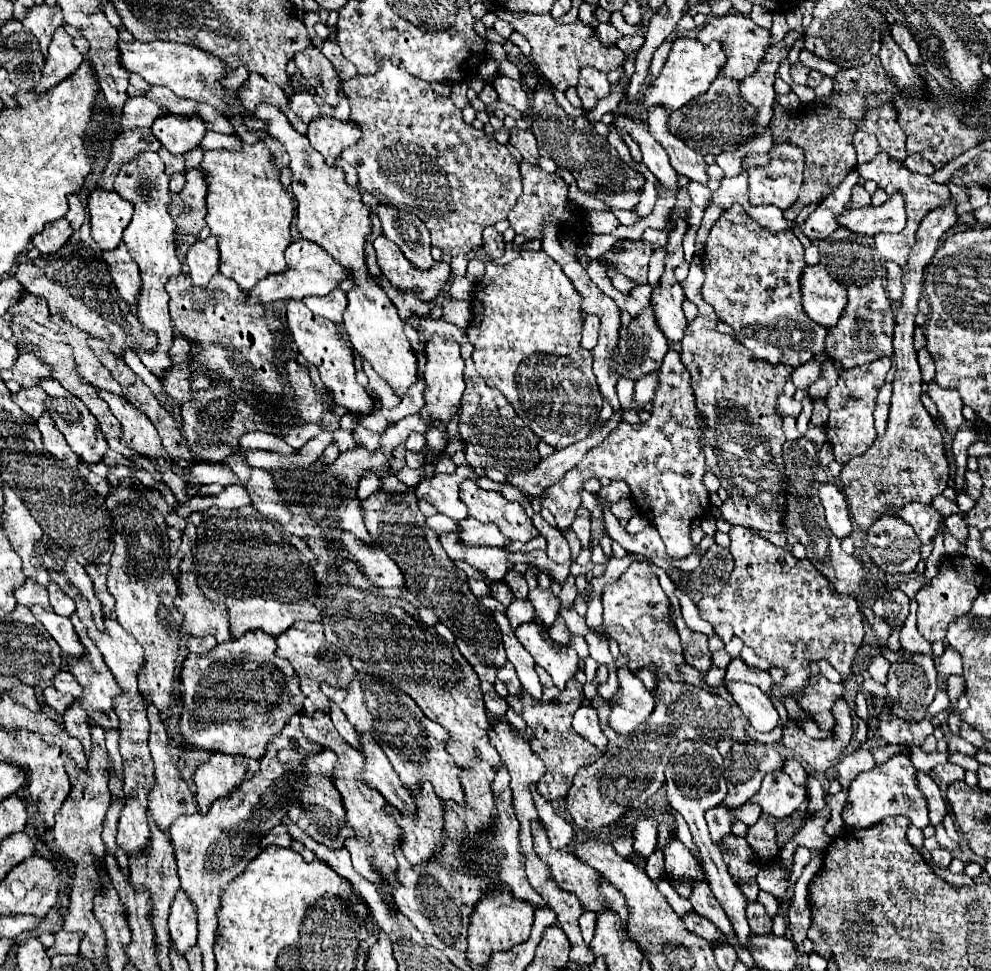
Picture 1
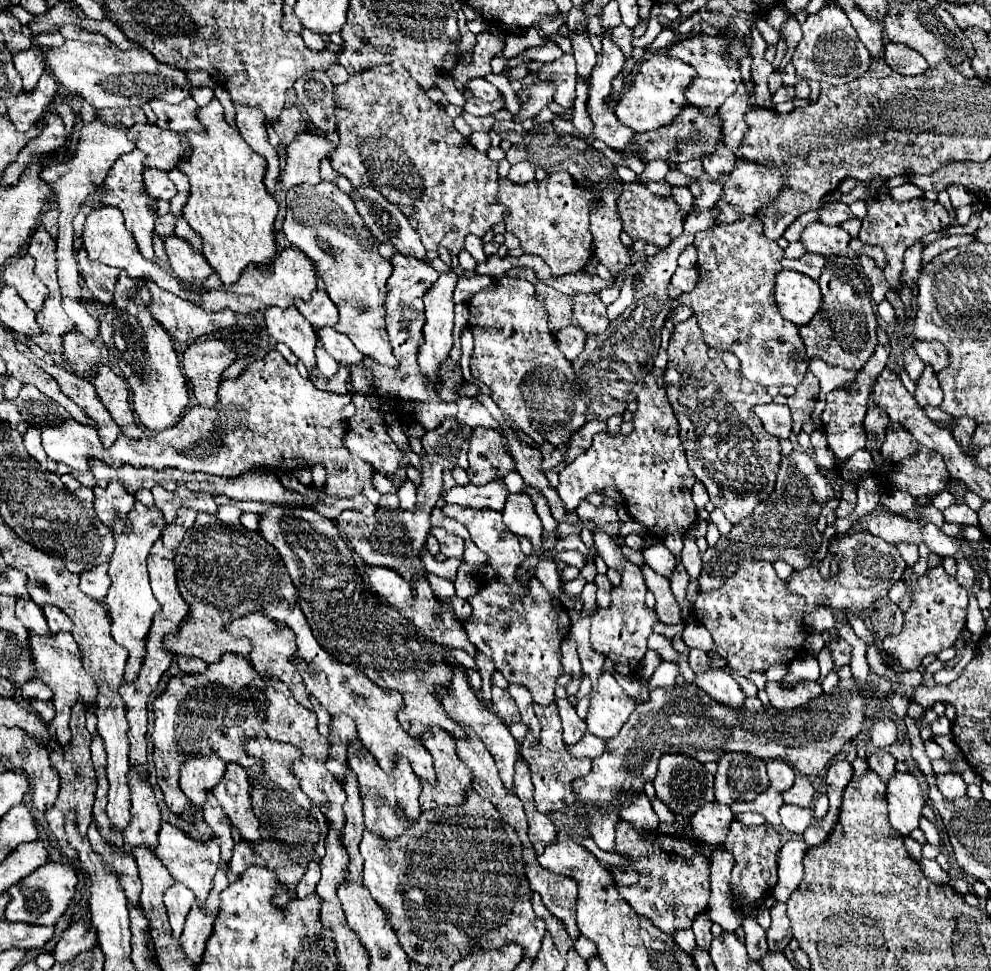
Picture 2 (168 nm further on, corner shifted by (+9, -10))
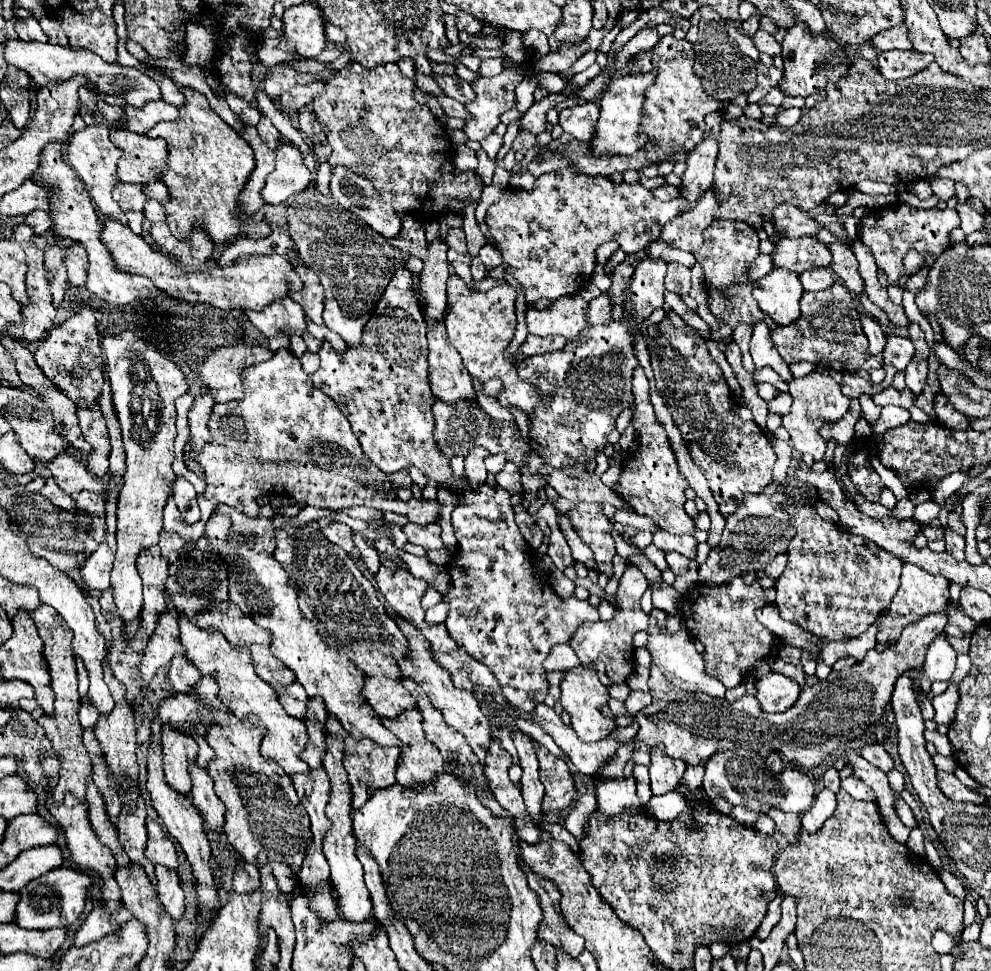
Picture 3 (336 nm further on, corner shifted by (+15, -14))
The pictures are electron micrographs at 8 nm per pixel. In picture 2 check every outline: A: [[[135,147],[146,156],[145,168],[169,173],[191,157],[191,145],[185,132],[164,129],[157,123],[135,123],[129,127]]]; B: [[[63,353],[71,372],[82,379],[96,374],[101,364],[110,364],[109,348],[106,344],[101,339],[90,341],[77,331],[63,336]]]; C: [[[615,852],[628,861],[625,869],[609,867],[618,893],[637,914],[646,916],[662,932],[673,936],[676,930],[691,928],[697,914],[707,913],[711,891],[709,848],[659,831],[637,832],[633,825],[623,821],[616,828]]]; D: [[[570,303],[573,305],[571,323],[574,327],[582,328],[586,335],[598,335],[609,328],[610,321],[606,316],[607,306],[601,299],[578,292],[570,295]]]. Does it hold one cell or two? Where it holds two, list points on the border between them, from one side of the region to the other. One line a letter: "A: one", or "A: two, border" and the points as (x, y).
A: one
B: one
C: one
D: one

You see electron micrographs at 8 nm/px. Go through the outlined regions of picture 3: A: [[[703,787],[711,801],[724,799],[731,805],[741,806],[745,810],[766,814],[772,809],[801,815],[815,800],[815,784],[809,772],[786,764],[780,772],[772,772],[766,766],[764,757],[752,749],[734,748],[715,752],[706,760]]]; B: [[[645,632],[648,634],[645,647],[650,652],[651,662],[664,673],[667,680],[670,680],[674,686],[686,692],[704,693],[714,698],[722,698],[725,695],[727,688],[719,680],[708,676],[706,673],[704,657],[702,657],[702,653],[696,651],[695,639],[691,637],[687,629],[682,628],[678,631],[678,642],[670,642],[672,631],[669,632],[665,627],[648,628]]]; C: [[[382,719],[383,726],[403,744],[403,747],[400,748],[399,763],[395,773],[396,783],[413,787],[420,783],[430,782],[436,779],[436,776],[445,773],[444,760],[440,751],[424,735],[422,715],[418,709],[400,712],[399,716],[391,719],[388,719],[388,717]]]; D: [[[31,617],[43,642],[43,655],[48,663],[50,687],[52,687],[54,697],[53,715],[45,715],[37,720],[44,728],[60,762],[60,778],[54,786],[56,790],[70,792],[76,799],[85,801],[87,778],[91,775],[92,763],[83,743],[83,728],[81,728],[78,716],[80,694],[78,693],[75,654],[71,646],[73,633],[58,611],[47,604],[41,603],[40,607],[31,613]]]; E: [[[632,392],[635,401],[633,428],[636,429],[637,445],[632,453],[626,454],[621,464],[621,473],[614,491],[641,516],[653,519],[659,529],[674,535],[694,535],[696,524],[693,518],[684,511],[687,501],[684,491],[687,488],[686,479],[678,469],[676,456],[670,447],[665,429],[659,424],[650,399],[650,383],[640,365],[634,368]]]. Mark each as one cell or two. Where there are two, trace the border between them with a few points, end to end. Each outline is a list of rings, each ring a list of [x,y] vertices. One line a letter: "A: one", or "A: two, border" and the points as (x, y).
A: one
B: one
C: one
D: one
E: one

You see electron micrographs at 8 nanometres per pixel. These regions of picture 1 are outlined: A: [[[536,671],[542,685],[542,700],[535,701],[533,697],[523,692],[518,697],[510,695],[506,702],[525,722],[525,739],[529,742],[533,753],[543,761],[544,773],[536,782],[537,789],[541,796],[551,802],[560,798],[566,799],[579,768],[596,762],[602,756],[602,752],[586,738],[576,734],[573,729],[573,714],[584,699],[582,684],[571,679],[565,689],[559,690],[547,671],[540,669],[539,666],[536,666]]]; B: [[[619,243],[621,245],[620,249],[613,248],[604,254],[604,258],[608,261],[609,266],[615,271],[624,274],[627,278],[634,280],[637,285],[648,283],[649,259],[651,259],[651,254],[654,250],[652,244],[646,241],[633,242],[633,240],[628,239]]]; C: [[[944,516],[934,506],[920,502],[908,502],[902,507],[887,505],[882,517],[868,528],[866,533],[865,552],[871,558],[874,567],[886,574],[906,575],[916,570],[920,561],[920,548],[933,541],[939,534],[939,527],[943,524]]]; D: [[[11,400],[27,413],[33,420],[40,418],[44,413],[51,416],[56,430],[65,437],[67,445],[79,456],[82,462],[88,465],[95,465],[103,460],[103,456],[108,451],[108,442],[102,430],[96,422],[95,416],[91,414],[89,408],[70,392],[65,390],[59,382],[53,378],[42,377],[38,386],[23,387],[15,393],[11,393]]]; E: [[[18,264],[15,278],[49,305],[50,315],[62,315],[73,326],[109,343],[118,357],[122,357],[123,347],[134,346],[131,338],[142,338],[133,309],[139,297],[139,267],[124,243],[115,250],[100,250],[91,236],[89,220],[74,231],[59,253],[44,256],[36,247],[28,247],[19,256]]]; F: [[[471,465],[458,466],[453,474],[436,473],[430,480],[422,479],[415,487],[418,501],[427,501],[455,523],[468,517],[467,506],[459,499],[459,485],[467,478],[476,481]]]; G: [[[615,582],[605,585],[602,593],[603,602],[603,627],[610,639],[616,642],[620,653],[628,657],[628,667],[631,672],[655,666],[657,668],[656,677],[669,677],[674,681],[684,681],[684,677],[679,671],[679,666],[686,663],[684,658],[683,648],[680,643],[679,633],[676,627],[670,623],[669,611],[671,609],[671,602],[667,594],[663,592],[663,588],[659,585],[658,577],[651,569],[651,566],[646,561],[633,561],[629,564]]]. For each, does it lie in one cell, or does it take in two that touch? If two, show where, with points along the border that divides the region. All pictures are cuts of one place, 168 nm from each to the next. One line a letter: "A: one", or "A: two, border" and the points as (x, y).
A: one
B: one
C: two, border (882, 515), (894, 516), (904, 521), (913, 530), (921, 545)
D: two, border (38, 384), (45, 395), (43, 405), (46, 412)
E: two, border (102, 251), (102, 259), (106, 263), (106, 268), (115, 291), (133, 307)
F: one
G: one

